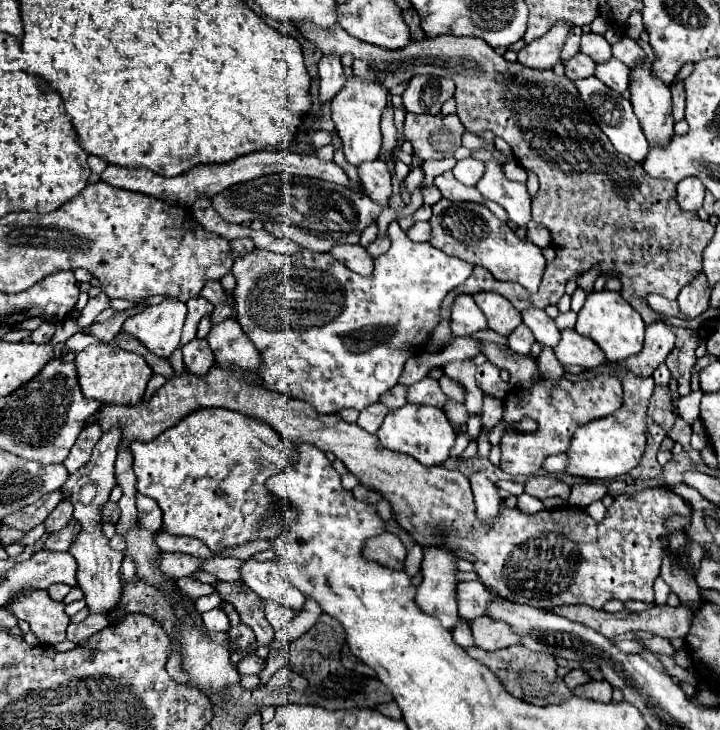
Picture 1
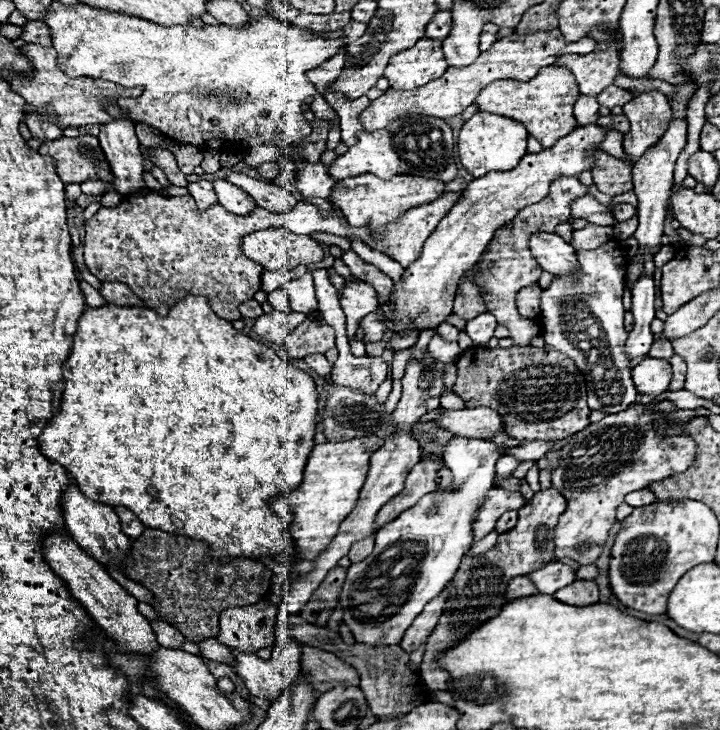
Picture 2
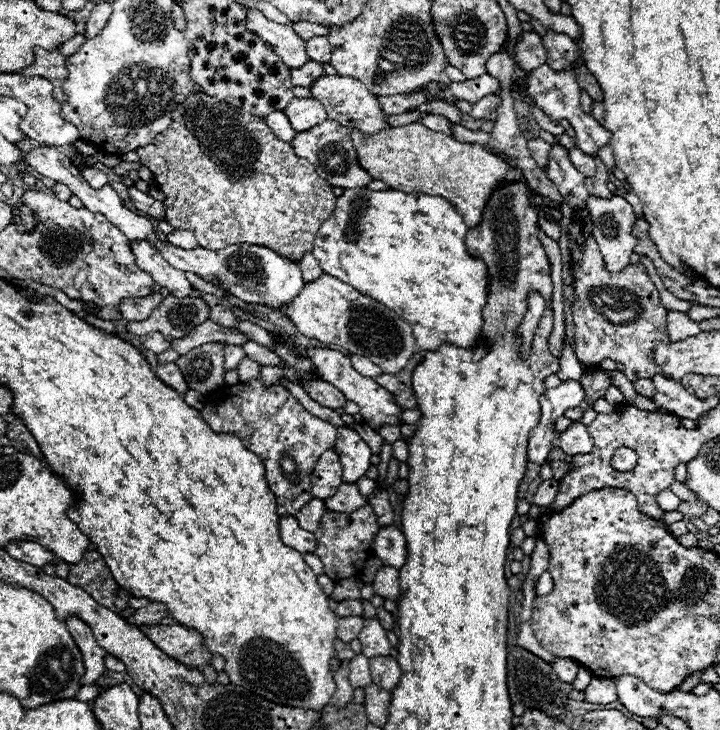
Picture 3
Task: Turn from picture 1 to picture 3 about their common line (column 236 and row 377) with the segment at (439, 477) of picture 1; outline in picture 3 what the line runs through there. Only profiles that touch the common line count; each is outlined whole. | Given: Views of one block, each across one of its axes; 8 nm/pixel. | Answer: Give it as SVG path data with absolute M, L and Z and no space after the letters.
M416 352L408 360L406 368L402 368L400 372L396 372L396 374L382 374L382 376L376 378L376 382L382 388L386 388L388 392L392 392L396 396L398 406L404 408L404 410L418 408L418 402L416 402L416 396L414 396L414 390L412 390L412 372L422 362L422 358L424 358L424 354L422 352Z

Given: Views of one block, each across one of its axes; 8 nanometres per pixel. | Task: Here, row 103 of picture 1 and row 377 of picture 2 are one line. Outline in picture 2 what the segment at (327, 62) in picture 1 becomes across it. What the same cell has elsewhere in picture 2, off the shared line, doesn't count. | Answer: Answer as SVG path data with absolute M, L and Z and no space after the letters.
M306 356L306 358L304 358L304 362L306 362L312 370L316 370L322 378L330 376L332 364L326 360L326 356Z

